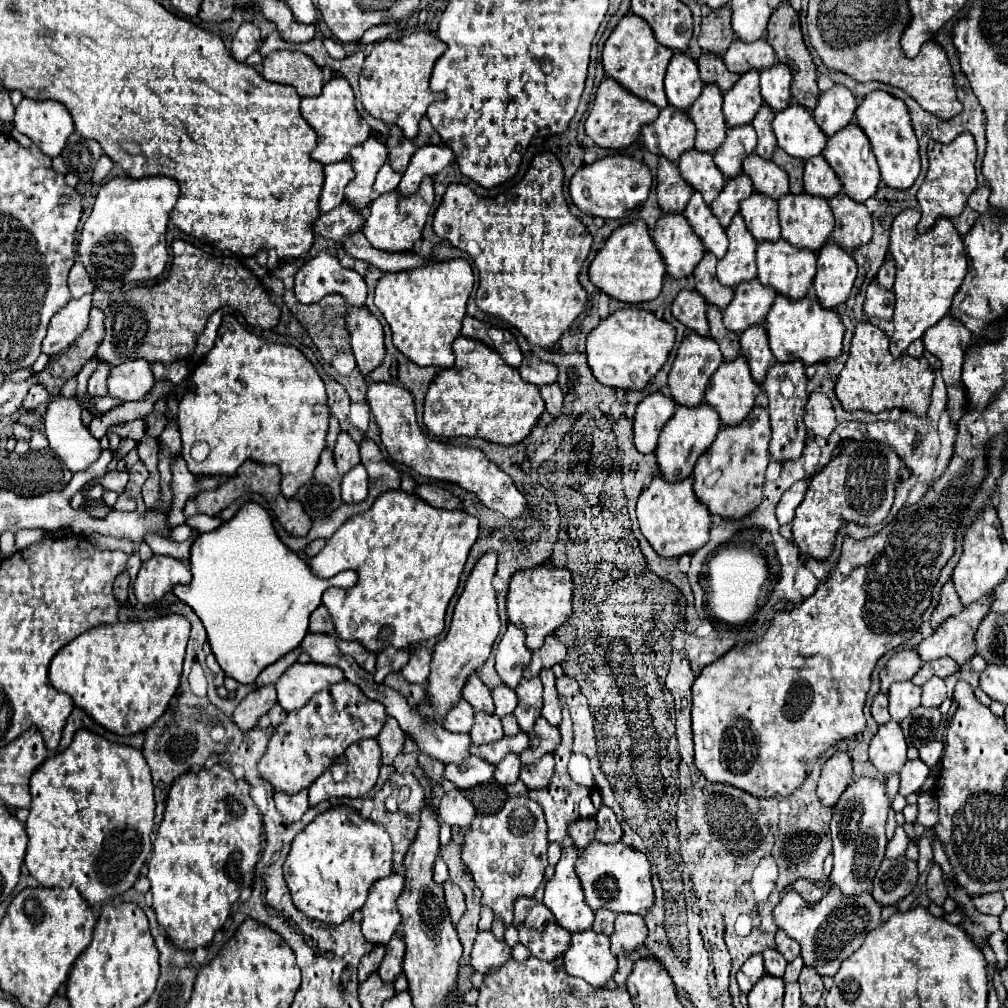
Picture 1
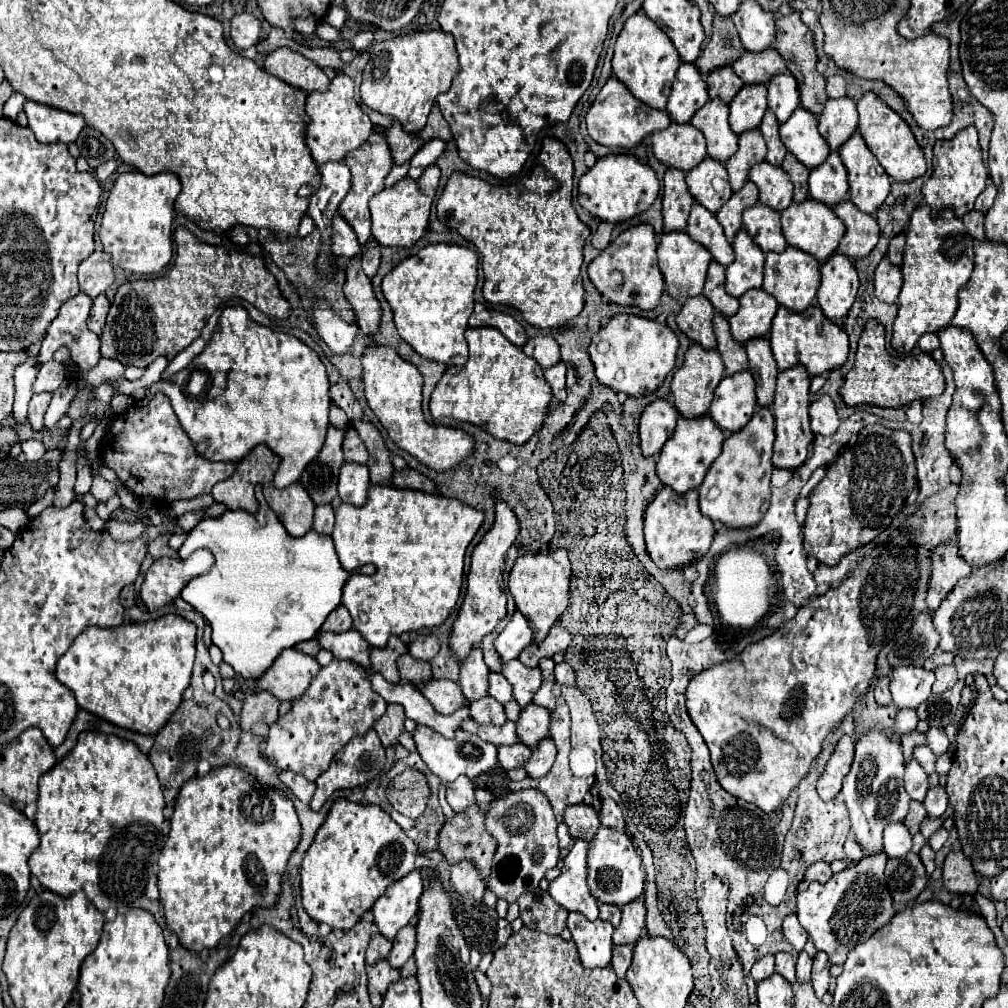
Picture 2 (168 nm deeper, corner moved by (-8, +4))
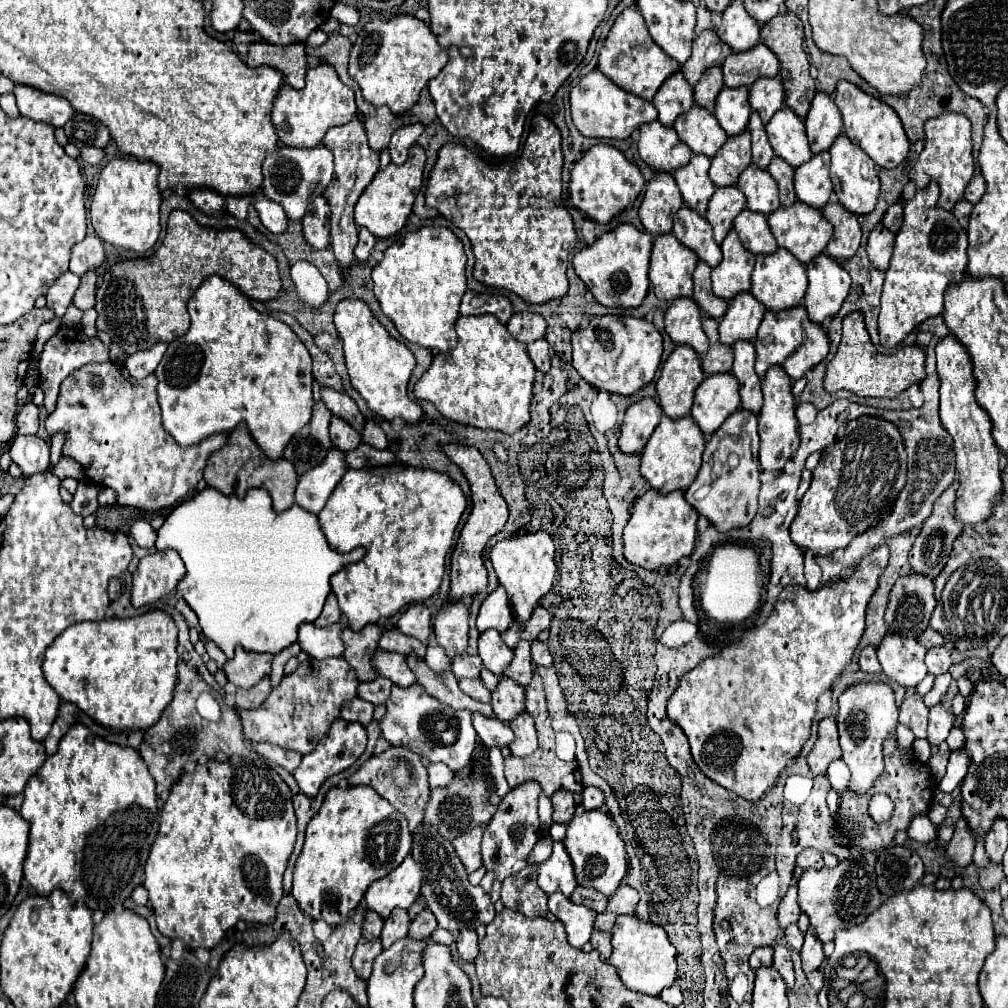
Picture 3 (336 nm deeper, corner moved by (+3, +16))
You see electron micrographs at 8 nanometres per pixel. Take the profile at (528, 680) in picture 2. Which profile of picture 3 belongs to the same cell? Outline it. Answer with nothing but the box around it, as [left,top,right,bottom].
[478,628,514,678]

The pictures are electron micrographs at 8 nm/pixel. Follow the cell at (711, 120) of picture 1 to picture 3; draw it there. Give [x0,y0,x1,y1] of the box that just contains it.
[672,104,728,158]

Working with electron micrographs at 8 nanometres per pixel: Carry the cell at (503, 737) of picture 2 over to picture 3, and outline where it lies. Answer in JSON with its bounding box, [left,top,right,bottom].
[408,656,494,716]

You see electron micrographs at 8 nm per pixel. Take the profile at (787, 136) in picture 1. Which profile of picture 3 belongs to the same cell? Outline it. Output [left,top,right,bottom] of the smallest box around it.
[766,108,812,168]

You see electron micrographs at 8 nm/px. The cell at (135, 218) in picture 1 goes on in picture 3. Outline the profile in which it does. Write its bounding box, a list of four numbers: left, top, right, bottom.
[90,158,160,252]

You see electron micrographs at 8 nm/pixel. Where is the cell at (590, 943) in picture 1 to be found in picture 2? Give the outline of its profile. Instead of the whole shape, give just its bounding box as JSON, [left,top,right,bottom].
[567,912,613,968]

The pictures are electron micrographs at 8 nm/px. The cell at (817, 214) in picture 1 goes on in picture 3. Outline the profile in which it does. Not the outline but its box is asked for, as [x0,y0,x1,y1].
[768,200,832,264]

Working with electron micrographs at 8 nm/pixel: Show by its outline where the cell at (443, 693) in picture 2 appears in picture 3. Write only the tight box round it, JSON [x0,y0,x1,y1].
[372,650,416,686]

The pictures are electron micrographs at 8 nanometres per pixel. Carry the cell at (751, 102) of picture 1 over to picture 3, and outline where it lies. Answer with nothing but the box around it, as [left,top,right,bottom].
[714,88,752,136]

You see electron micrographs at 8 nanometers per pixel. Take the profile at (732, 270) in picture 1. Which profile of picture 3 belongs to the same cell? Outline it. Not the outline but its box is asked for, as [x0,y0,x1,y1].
[712,234,754,300]

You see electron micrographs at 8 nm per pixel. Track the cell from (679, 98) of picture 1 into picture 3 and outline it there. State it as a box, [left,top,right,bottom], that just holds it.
[652,72,694,126]

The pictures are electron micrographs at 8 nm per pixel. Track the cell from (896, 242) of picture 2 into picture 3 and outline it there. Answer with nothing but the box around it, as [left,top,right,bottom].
[882,202,904,232]

